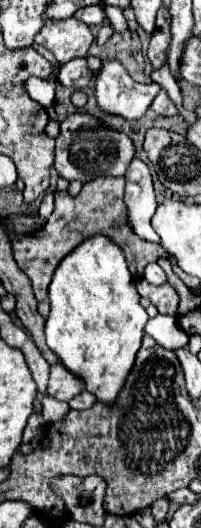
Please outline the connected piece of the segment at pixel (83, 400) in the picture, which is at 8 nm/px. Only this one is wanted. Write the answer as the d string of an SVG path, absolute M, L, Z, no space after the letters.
M83 391L83 393L79 393L77 397L73 397L73 399L69 401L71 409L77 409L77 411L91 409L95 403L97 403L97 399L95 399L95 395L93 395L93 393L89 393L89 391Z

